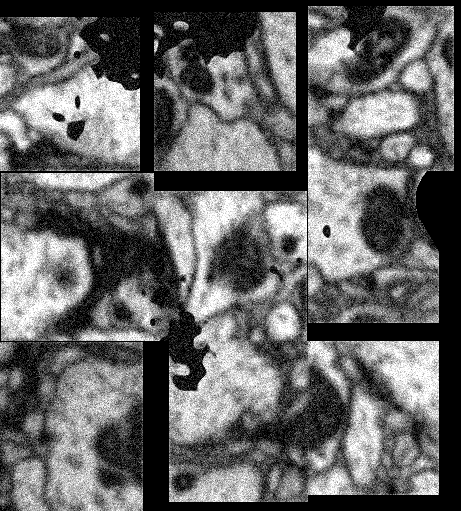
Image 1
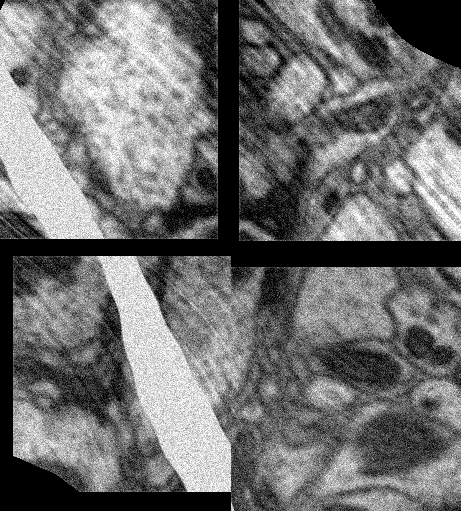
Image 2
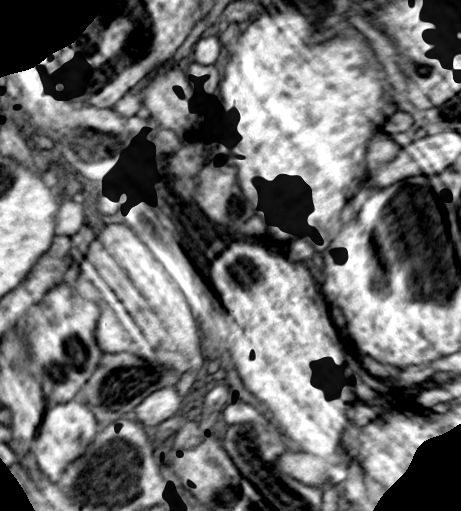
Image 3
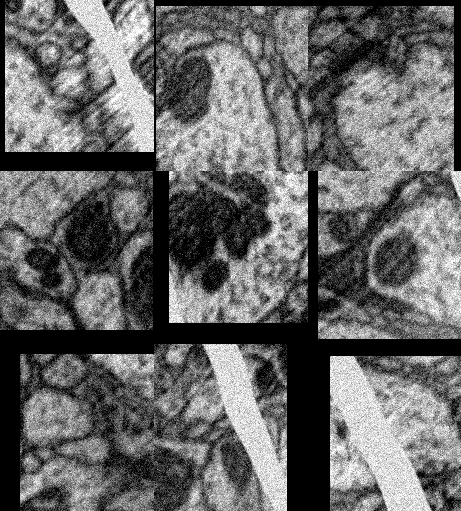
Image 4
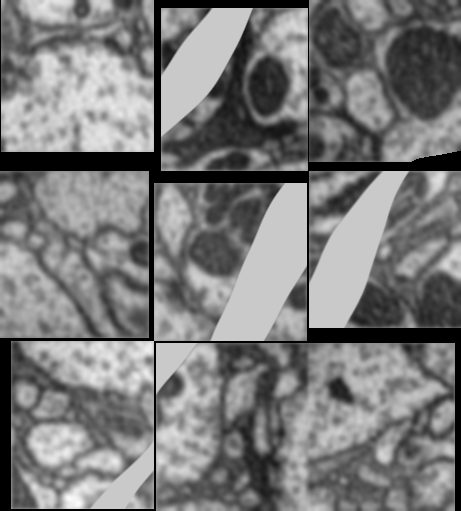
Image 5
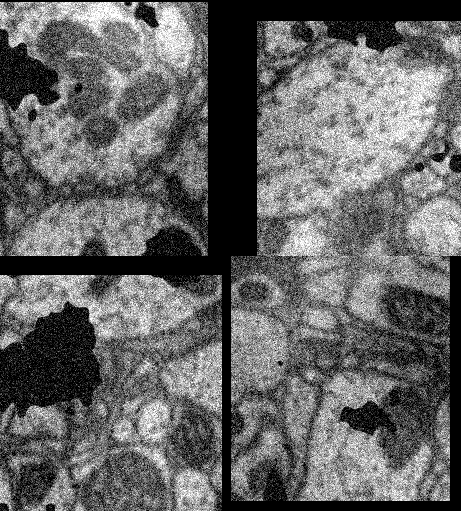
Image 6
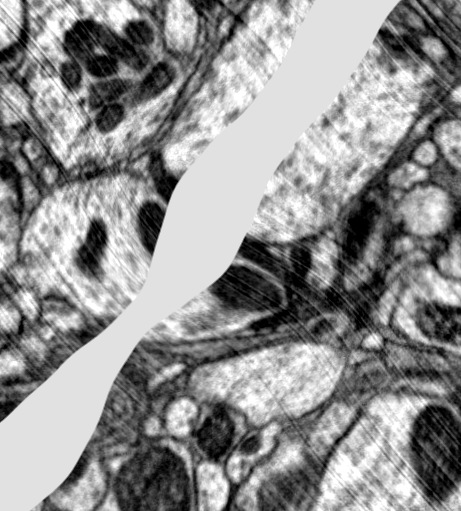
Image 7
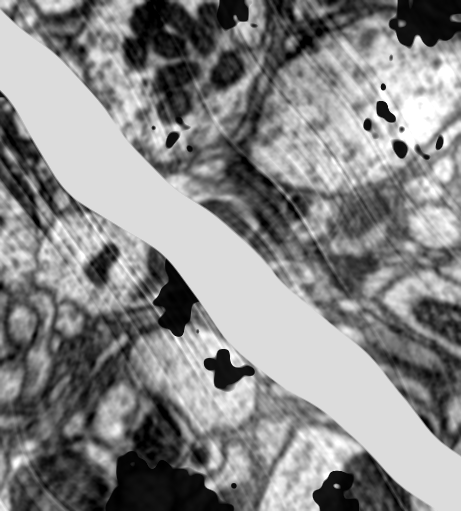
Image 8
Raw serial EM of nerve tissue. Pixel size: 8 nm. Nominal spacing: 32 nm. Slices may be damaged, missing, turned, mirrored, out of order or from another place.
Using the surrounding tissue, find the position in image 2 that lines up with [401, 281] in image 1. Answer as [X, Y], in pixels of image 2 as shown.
[426, 101]

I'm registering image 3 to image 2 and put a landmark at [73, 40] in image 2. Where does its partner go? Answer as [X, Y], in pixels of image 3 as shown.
[340, 44]

